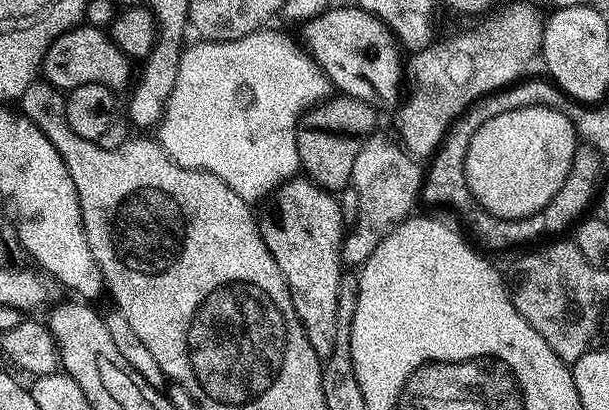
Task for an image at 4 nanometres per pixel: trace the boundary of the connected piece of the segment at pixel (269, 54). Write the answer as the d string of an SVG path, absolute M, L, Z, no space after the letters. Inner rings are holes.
M269 30L252 31L247 37L235 41L223 41L222 43L197 41L194 47L193 44L186 46L185 50L181 52L179 77L175 77L175 89L171 89L171 97L165 106L165 116L159 124L159 132L161 131L161 135L159 134L160 145L180 167L206 171L215 177L219 177L228 187L235 189L235 193L239 197L243 197L245 202L250 205L256 204L256 199L262 198L261 200L264 200L272 195L281 184L286 183L288 179L292 179L298 174L301 162L297 148L297 133L299 124L302 122L302 120L300 121L301 114L305 110L308 112L314 105L320 104L331 91L328 77L322 73L320 65L310 58L307 51L300 49L296 42L293 44L283 32Z

